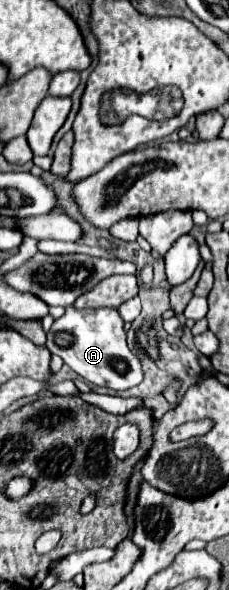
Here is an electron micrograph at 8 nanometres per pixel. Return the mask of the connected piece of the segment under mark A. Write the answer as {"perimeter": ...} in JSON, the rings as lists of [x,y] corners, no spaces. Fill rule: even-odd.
{"perimeter":[[[69,306],[65,316],[53,322],[47,334],[47,348],[51,354],[61,356],[63,362],[87,382],[111,390],[127,390],[137,386],[143,380],[143,368],[139,358],[129,350],[125,338],[127,336],[123,330],[123,320],[117,310],[111,308],[77,310]]]}

